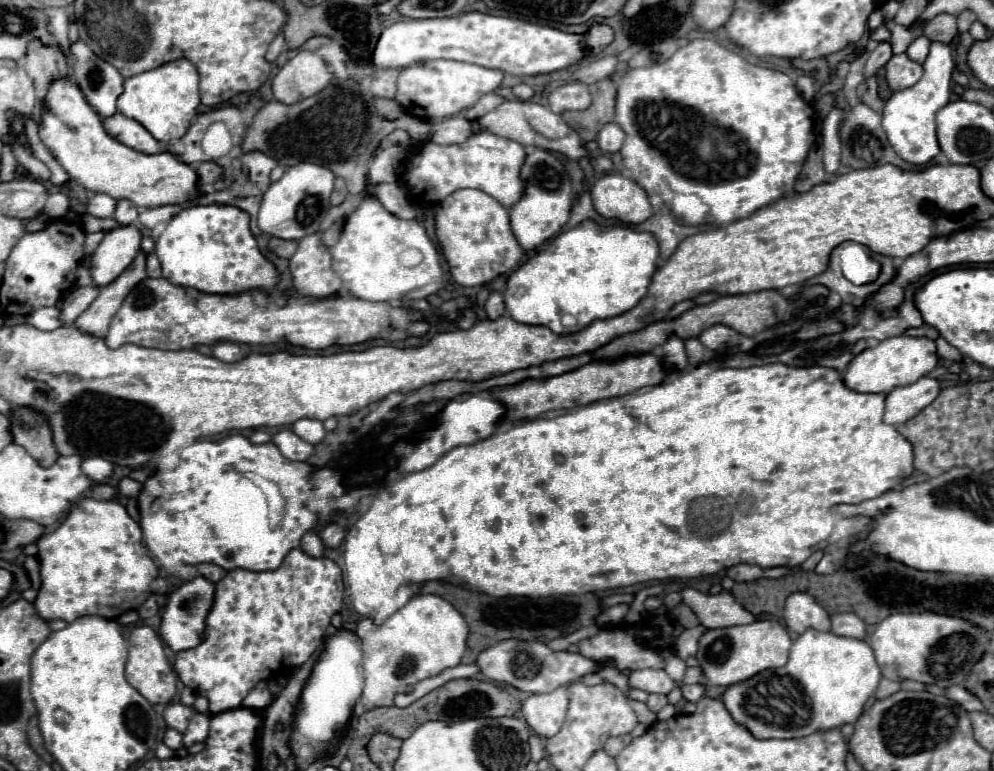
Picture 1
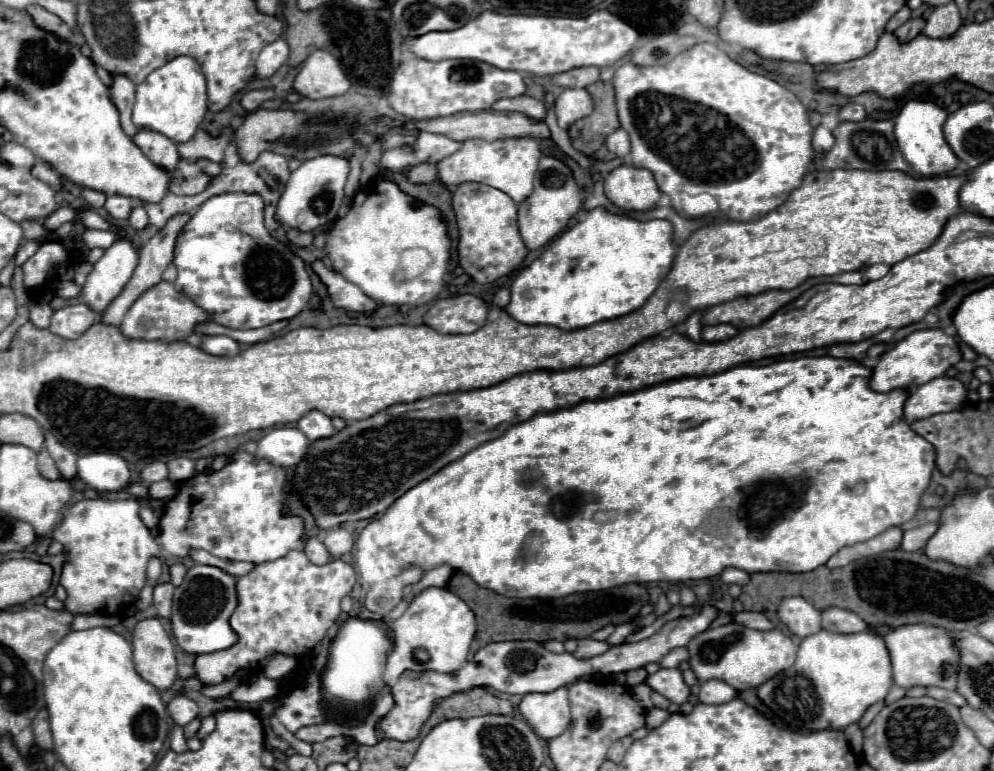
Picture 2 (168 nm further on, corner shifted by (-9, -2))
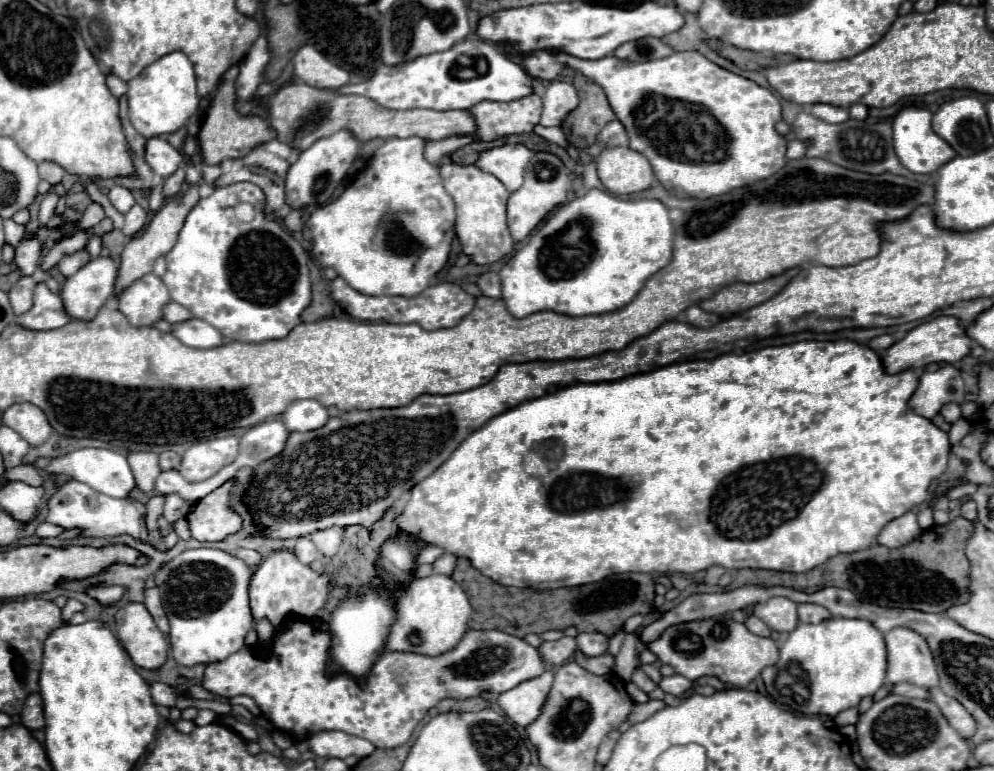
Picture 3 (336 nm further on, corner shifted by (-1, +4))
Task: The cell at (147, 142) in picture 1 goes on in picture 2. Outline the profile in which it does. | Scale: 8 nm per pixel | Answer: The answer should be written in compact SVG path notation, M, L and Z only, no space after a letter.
M140 129L134 137L134 143L142 149L142 153L160 169L172 173L180 161L180 155L176 151L176 143L166 139L162 133Z

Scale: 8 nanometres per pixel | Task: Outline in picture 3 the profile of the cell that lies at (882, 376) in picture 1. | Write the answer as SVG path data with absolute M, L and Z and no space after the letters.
M934 317L932 321L920 323L906 333L904 339L894 343L882 355L882 365L886 373L900 373L906 369L922 369L928 363L954 363L970 353L972 339L964 333L964 327L954 317Z

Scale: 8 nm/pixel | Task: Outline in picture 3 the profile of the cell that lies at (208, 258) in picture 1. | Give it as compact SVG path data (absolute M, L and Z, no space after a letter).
M234 183L234 185L226 185L226 187L216 187L214 193L206 199L200 199L198 205L188 213L180 233L178 233L178 241L172 247L172 251L168 251L166 255L166 275L162 277L162 281L166 283L172 301L184 305L196 319L202 319L206 323L210 323L212 327L216 327L224 337L232 339L232 341L244 341L244 343L260 343L266 339L278 339L278 337L286 337L298 323L300 323L300 313L304 311L304 307L308 307L310 303L310 273L308 273L308 255L306 251L300 247L300 243L288 233L284 231L284 227L280 227L274 221L268 221L264 217L264 193L262 189L258 189L258 185L254 183Z

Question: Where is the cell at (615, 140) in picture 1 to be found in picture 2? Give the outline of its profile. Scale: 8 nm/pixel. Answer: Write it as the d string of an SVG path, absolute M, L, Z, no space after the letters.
M620 127L616 129L612 135L606 137L606 147L620 159L628 159L630 155L630 139L628 139L628 133Z

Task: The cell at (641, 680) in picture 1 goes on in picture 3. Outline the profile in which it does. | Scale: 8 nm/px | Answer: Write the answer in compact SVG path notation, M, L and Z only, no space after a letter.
M670 675L670 677L662 677L662 681L658 683L658 687L664 693L672 693L672 695L680 697L680 695L684 695L692 687L692 681L688 681L682 675Z

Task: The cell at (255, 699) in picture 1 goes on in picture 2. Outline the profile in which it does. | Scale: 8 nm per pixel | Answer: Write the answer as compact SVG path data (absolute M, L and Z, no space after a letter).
M272 653L262 671L264 671L264 675L266 675L268 679L282 681L288 673L292 673L294 667L296 667L296 659L294 659L294 657L282 655L282 653Z

